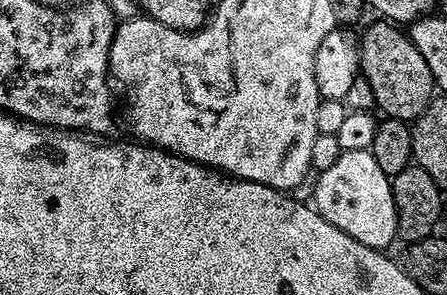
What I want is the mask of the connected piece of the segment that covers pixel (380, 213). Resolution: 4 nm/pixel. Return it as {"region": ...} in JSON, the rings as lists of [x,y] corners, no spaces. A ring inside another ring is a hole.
{"region":[[[372,150],[342,151],[339,161],[317,177],[312,206],[335,229],[343,229],[347,237],[355,237],[363,245],[385,251],[397,234],[397,210],[391,177],[379,169]]]}

